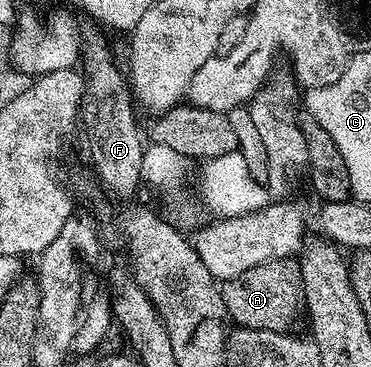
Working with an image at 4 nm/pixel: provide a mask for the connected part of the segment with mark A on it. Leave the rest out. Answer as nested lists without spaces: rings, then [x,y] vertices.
[[[295,259],[271,260],[262,262],[262,266],[254,266],[234,278],[223,281],[220,289],[224,299],[225,313],[230,317],[233,325],[241,328],[268,328],[272,332],[288,330],[296,320],[296,315],[302,312],[302,285],[300,270]]]

